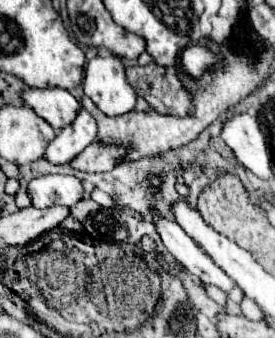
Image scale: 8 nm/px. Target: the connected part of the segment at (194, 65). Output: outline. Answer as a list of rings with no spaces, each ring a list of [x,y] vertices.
[[[190,45],[182,53],[182,67],[192,77],[200,77],[218,61],[220,57],[216,57],[208,47],[202,47],[202,45]]]

